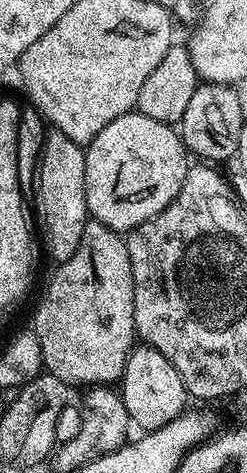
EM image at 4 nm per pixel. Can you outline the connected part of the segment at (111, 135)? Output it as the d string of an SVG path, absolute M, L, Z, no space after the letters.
M133 110L114 118L110 126L92 139L84 154L84 198L91 219L118 233L127 234L152 216L157 216L176 197L184 181L186 152L179 135L168 128L171 127L167 123L151 120Z

